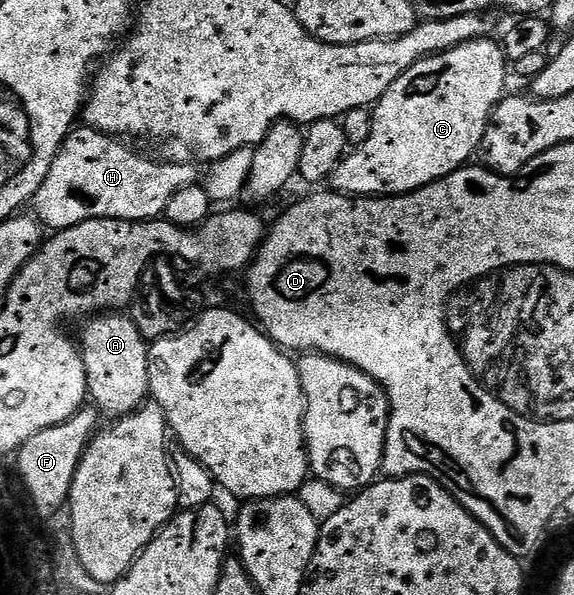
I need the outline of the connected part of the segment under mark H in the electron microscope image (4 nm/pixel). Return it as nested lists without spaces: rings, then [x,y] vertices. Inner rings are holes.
[[[89,127],[75,128],[60,147],[48,179],[44,181],[40,191],[36,191],[32,202],[33,216],[50,231],[71,229],[92,219],[153,221],[165,214],[170,200],[176,194],[199,180],[197,171],[190,165],[181,165],[178,161],[162,161],[157,165],[152,158],[145,157],[126,145],[129,144],[125,140],[110,137],[107,133]]]

